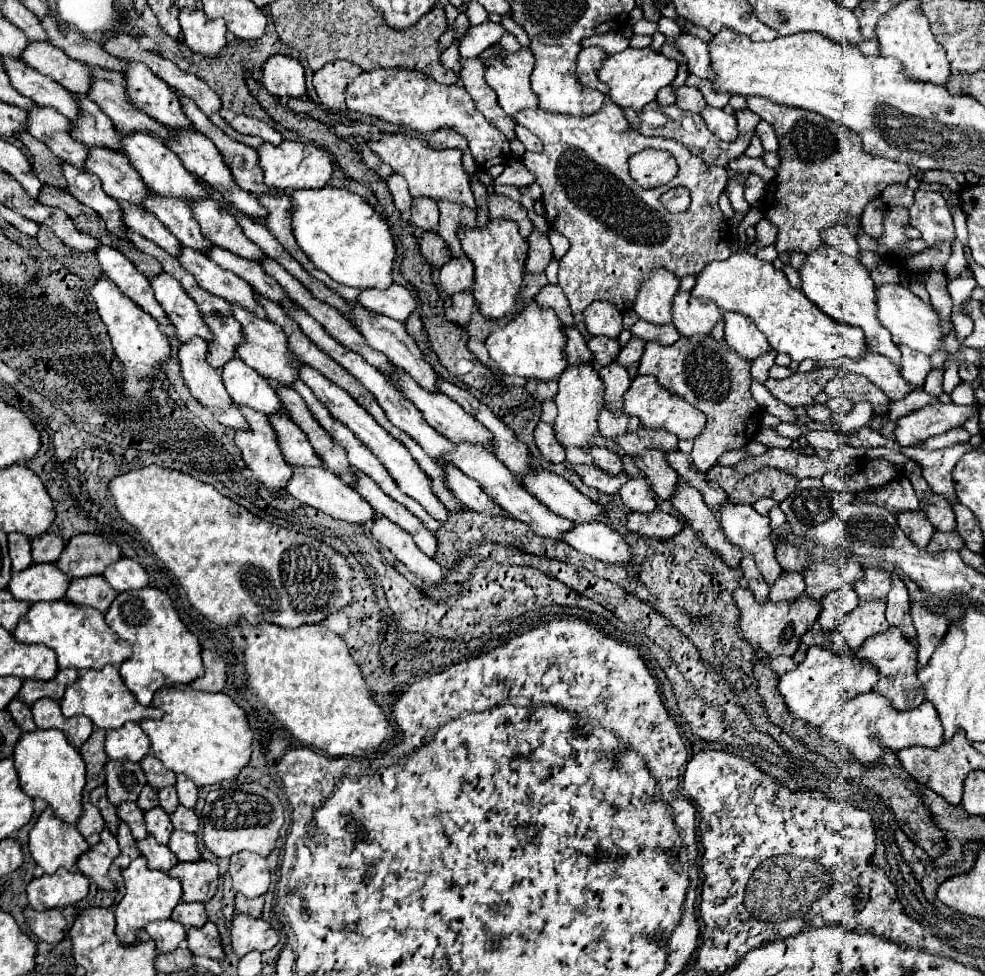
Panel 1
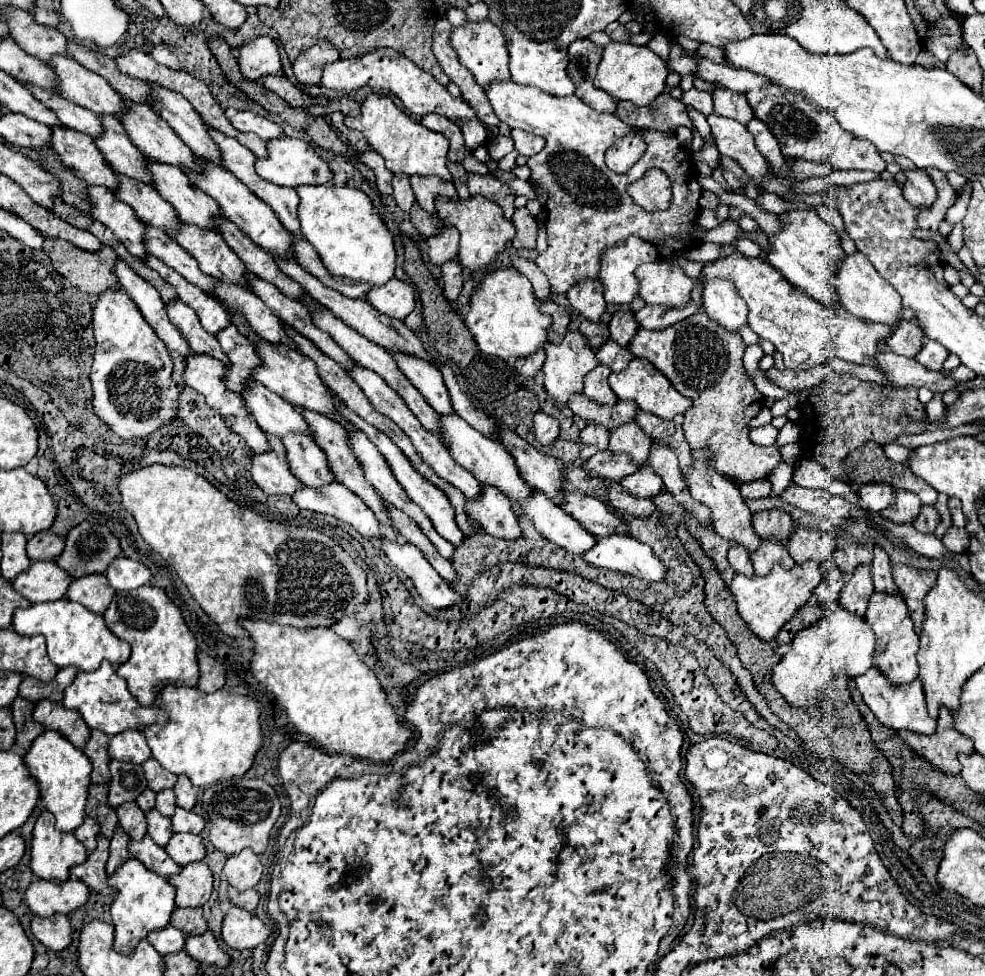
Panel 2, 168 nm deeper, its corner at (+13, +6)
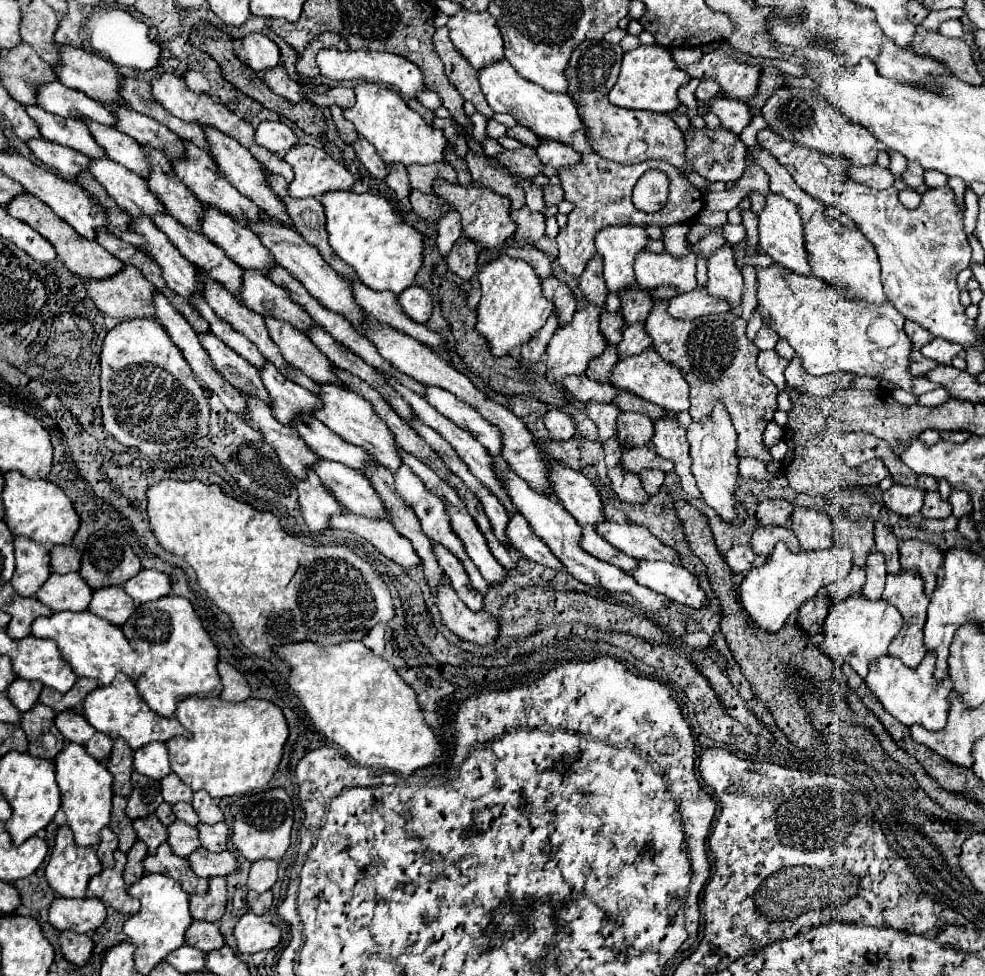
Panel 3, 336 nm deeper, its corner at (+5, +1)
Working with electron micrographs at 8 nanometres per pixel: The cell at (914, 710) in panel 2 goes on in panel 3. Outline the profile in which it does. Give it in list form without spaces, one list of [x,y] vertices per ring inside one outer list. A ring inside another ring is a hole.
[[[927,653],[921,665],[915,669],[909,669],[901,663],[901,659],[893,655],[881,655],[879,659],[873,659],[869,663],[869,673],[865,677],[867,687],[877,695],[877,699],[883,703],[883,707],[903,725],[911,727],[913,723],[923,725],[929,731],[941,731],[947,723],[949,713],[949,693],[953,689],[953,681],[947,675],[945,679],[935,679],[935,657],[933,653]]]

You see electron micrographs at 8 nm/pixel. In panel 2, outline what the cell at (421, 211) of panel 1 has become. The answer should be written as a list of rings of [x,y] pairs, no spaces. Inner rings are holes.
[[[395,174],[395,178],[393,178],[393,198],[403,212],[411,212],[411,208],[415,204],[415,194],[411,190],[407,174]]]

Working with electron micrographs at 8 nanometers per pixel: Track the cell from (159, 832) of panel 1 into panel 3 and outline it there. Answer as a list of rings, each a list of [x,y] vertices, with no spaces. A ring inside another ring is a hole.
[[[177,819],[177,821],[169,827],[169,845],[173,847],[173,853],[175,853],[175,855],[189,857],[195,849],[201,847],[197,827],[189,827],[187,823],[181,823],[181,821]]]

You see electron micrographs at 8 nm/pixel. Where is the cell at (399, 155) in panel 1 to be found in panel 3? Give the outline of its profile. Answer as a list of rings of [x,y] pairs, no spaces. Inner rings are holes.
[[[359,83],[353,91],[357,95],[355,105],[345,109],[343,115],[355,125],[357,133],[375,147],[375,151],[385,163],[403,163],[405,167],[409,167],[413,163],[429,165],[443,161],[443,149],[447,145],[443,131],[433,129],[429,123],[425,123],[423,117],[417,111],[413,111],[395,91],[375,83]]]

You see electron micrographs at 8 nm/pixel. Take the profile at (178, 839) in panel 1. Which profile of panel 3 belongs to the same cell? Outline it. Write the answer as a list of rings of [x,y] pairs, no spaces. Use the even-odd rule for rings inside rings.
[[[197,849],[195,855],[189,855],[189,863],[193,871],[205,879],[209,877],[227,877],[237,871],[237,859],[233,853],[211,853],[205,849]]]

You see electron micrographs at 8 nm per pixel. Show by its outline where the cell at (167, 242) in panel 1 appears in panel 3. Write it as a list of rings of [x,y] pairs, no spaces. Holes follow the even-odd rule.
[[[205,279],[205,301],[235,331],[243,333],[249,341],[253,341],[257,345],[257,349],[261,351],[261,355],[267,361],[271,361],[285,377],[291,377],[291,373],[297,371],[283,359],[277,345],[269,337],[265,319],[261,315],[249,311],[249,307],[241,305],[233,295],[229,295],[229,291],[225,291],[225,287],[217,287],[217,283],[209,283],[209,279]]]

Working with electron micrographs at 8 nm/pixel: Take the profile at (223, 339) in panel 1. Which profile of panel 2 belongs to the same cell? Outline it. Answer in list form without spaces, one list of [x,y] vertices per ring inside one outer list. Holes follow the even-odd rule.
[[[231,324],[217,332],[217,342],[221,344],[223,352],[231,360],[229,366],[225,366],[225,386],[233,392],[241,392],[245,380],[251,376],[253,366],[257,364],[257,352],[253,344]]]

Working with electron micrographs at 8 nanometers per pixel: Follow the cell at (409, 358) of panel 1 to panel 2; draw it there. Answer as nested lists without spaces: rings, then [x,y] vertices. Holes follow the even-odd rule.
[[[393,350],[391,356],[397,362],[399,370],[425,396],[425,400],[431,404],[431,408],[435,412],[439,412],[439,414],[447,414],[447,412],[451,414],[453,412],[451,402],[449,402],[449,394],[445,390],[443,374],[431,360],[417,358],[417,356],[405,354],[401,350]]]

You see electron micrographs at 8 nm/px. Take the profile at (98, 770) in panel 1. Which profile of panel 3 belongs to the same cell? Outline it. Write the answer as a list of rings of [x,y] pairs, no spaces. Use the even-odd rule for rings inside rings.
[[[115,739],[111,759],[107,759],[107,767],[113,773],[113,793],[121,797],[129,797],[133,791],[131,771],[133,771],[133,749],[123,741]]]

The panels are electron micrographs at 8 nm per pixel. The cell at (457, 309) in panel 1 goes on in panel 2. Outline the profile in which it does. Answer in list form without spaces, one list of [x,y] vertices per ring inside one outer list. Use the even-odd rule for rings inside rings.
[[[451,260],[441,266],[441,276],[443,276],[443,296],[453,304],[461,292],[463,286],[463,270],[457,260]]]

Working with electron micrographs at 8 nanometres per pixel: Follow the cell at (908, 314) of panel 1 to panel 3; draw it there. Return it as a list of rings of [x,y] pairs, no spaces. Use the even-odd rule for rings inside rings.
[[[761,147],[757,149],[755,163],[761,165],[767,171],[767,175],[771,177],[771,191],[791,199],[799,207],[799,215],[801,215],[803,227],[805,227],[803,235],[805,235],[805,249],[809,255],[811,273],[815,277],[827,281],[829,285],[843,287],[849,297],[865,299],[869,303],[885,303],[887,299],[883,297],[883,287],[881,287],[881,279],[879,279],[879,259],[877,259],[875,247],[869,243],[869,239],[859,229],[849,229],[839,219],[829,219],[825,215],[823,203],[819,203],[811,195],[807,195],[803,189],[799,189],[797,183],[793,181],[793,177],[789,175],[789,171],[785,167],[781,167],[777,163],[777,159],[773,159],[765,149],[761,149]]]

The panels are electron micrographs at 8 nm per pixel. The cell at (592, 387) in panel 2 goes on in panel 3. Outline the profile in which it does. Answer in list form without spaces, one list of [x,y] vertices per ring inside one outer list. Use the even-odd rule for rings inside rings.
[[[607,345],[605,351],[597,357],[597,359],[591,359],[589,365],[587,365],[587,375],[593,379],[593,381],[599,381],[599,383],[607,383],[609,381],[609,369],[613,369],[613,365],[619,361],[617,357],[617,345]]]

